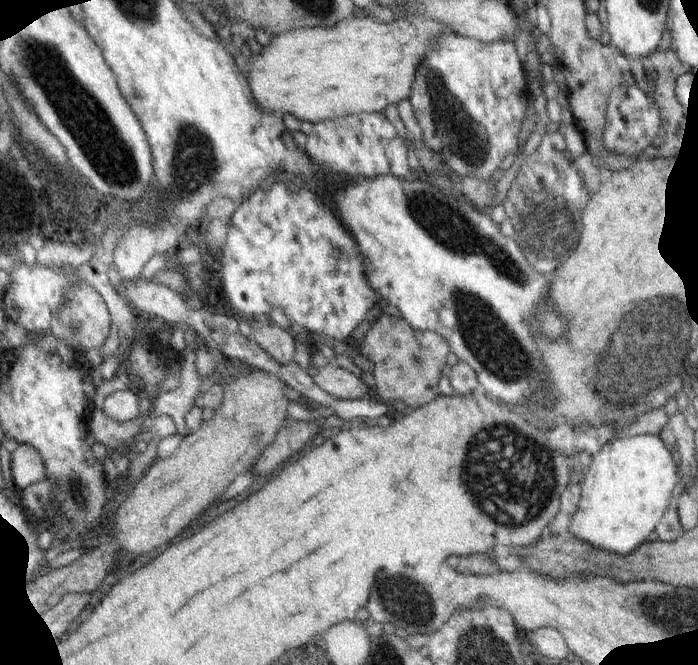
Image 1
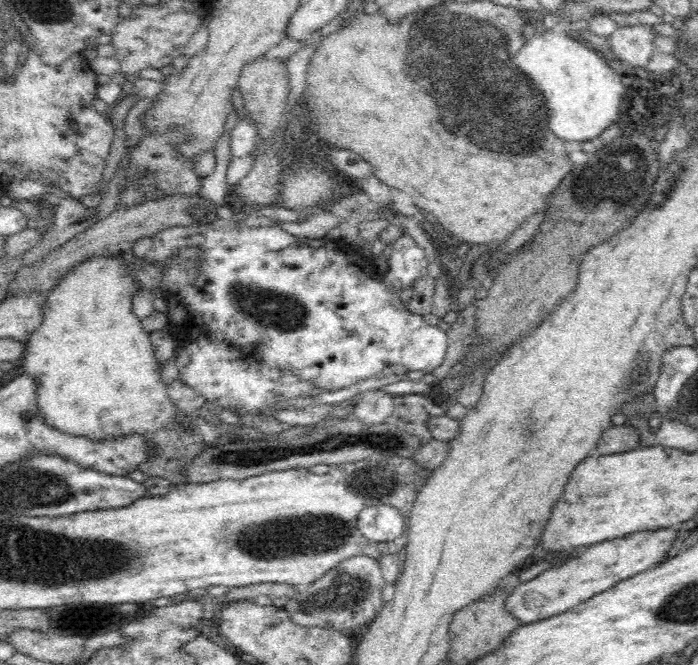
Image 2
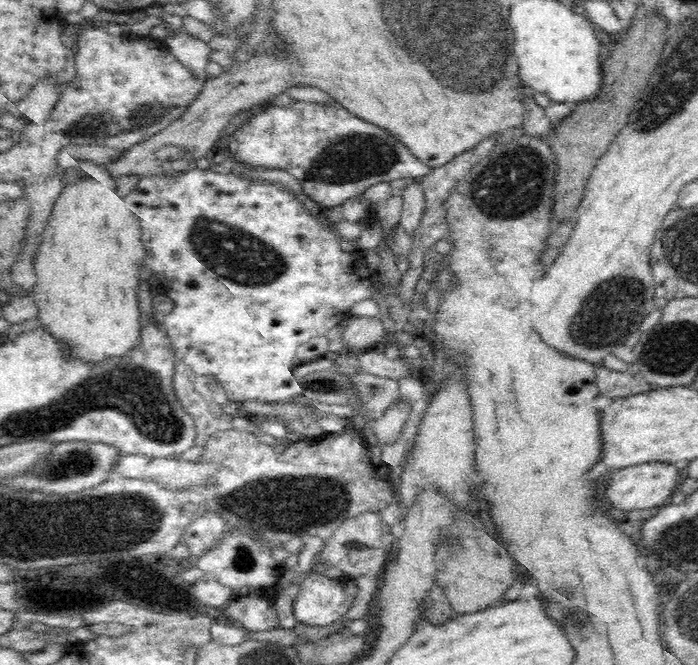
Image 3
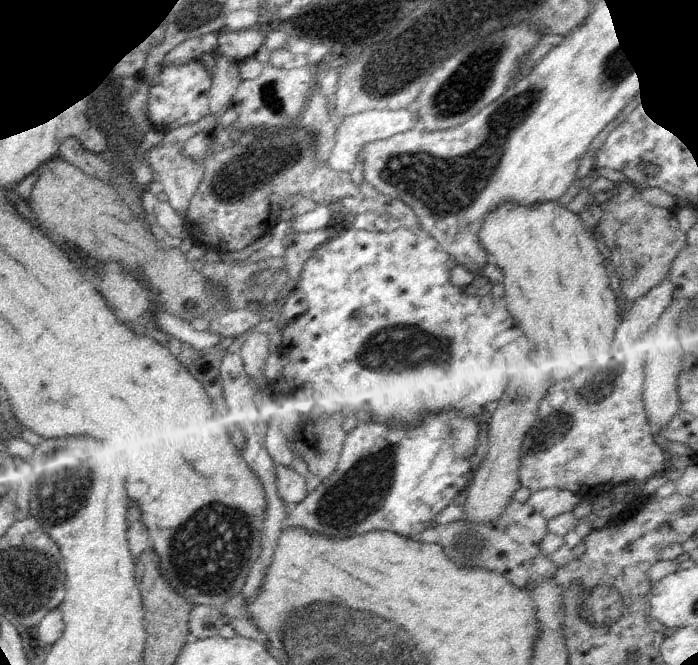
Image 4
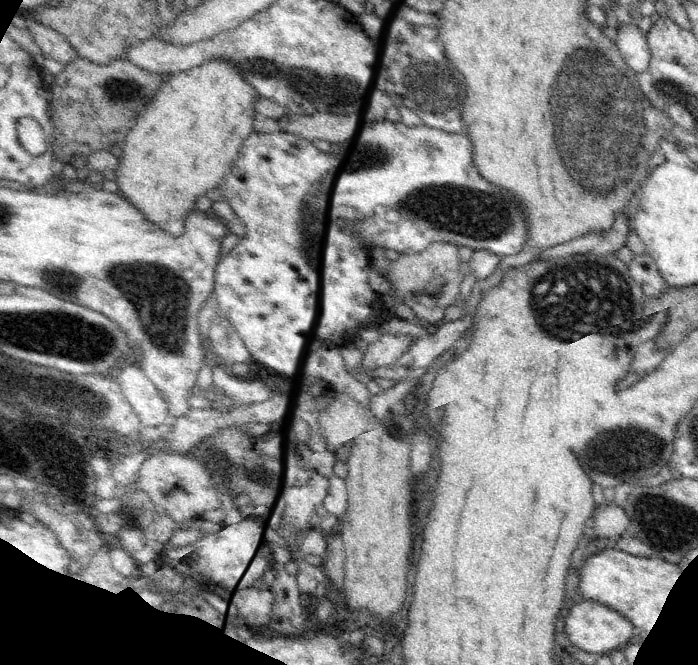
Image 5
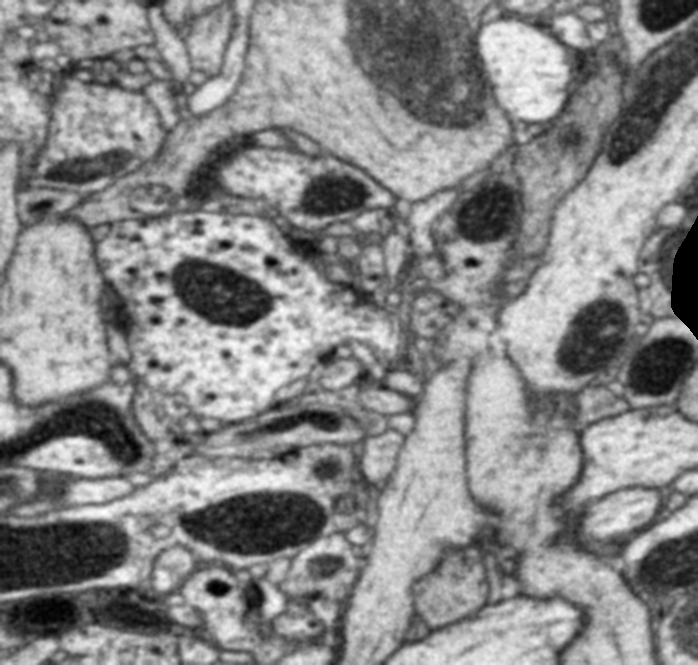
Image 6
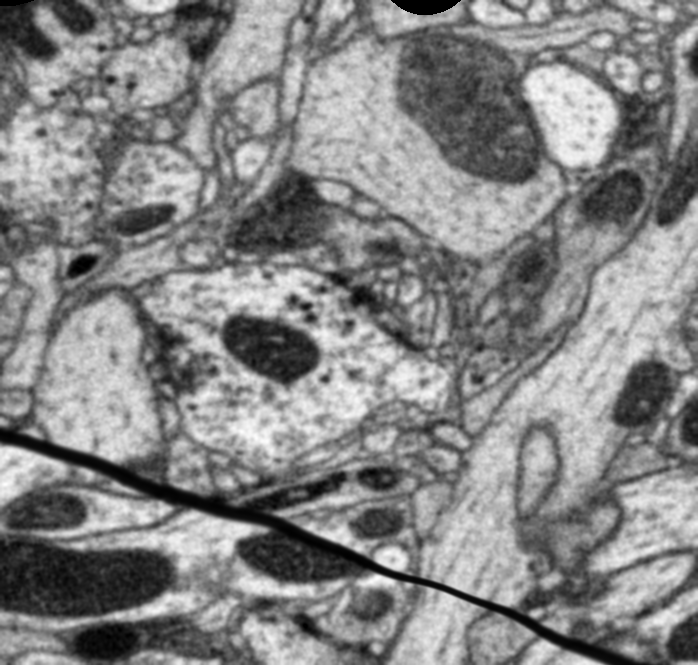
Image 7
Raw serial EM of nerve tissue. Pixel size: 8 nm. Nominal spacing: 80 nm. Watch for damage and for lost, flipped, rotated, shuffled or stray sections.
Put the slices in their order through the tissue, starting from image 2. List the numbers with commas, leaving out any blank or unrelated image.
2, 7, 6, 3, 4, 5, 1

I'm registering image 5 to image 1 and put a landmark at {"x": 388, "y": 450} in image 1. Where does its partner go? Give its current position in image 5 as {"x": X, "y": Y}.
{"x": 477, "y": 363}

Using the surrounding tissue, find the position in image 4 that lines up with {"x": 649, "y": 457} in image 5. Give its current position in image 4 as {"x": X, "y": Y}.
{"x": 51, "y": 500}

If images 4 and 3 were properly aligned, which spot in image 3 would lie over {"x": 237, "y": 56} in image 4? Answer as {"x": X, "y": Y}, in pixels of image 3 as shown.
{"x": 252, "y": 608}

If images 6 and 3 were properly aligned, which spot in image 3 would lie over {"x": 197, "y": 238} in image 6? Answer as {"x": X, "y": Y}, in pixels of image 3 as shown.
{"x": 219, "y": 198}

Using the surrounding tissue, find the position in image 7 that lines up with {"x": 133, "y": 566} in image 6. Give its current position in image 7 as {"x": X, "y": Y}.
{"x": 186, "y": 594}

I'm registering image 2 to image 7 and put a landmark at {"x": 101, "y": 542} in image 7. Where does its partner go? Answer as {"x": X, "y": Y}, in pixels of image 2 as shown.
{"x": 79, "y": 523}

